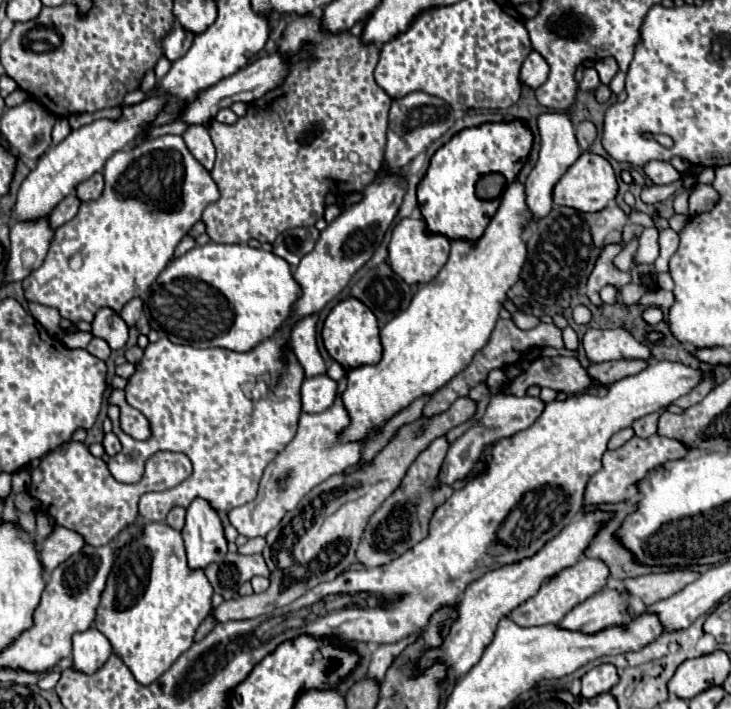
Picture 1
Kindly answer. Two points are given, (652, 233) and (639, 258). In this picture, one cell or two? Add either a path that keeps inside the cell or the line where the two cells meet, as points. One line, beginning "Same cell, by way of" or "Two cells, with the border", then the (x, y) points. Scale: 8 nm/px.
Same cell, by way of (647, 246)

